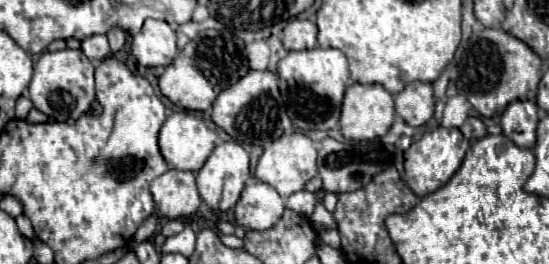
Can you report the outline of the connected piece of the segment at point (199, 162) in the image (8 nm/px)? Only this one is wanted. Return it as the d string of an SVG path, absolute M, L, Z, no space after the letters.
M175 111L159 131L159 151L171 169L199 171L213 151L217 133L187 111Z

